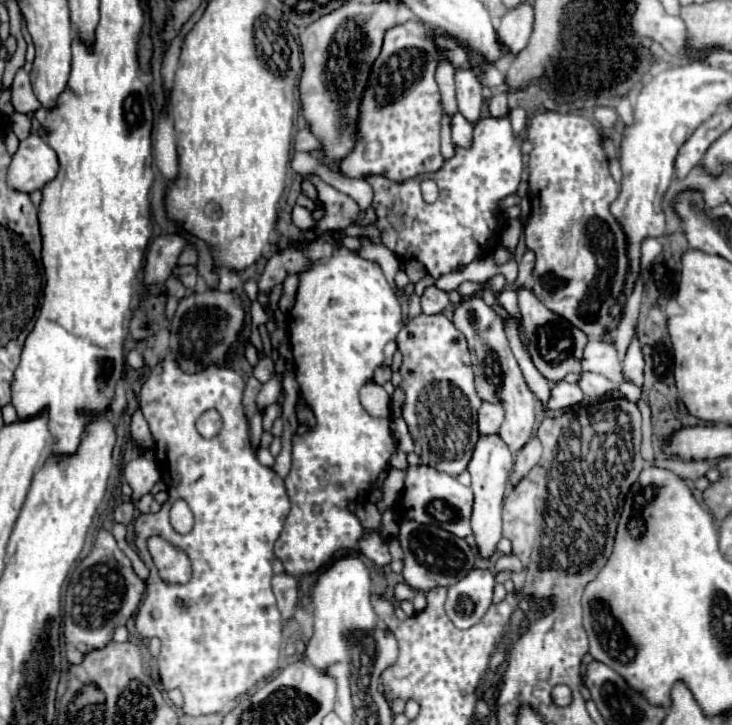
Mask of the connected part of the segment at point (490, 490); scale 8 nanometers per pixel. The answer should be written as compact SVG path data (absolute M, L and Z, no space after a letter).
M481 436L475 450L473 458L467 466L471 474L471 488L475 494L475 504L473 504L473 516L471 516L471 530L479 548L479 556L489 560L495 550L499 540L503 538L501 532L501 510L503 510L503 498L505 498L505 488L507 488L507 478L513 468L513 456L505 442L499 436Z

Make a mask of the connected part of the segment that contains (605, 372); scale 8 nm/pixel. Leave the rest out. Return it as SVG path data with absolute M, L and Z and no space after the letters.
M589 340L581 360L583 370L601 374L611 382L621 382L621 362L613 344L603 340Z

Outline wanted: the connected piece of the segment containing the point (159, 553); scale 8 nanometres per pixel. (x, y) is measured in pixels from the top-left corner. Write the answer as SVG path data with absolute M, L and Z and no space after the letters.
M153 536L147 542L147 548L151 552L151 558L157 566L159 578L169 584L185 584L189 582L193 568L189 562L189 556L183 550L177 550L171 542L167 542L161 536Z

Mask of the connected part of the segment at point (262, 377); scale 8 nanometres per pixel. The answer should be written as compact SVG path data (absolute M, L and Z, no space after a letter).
M263 358L263 360L259 360L257 366L253 366L253 376L255 376L259 382L267 382L267 380L271 378L271 370L273 370L271 358Z

